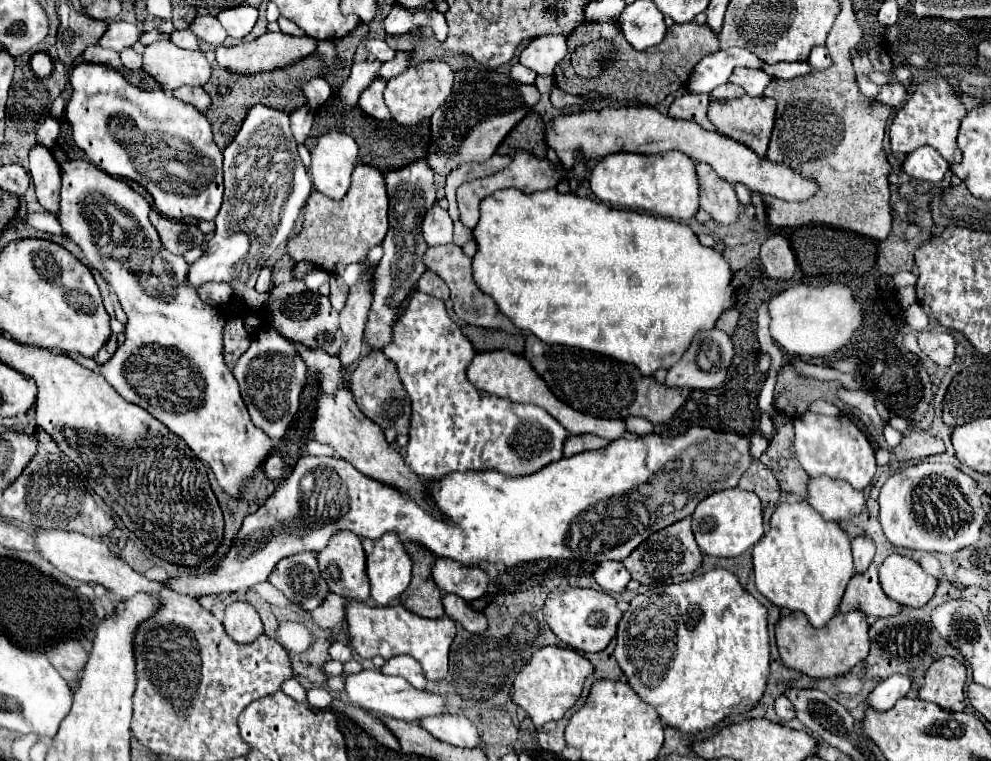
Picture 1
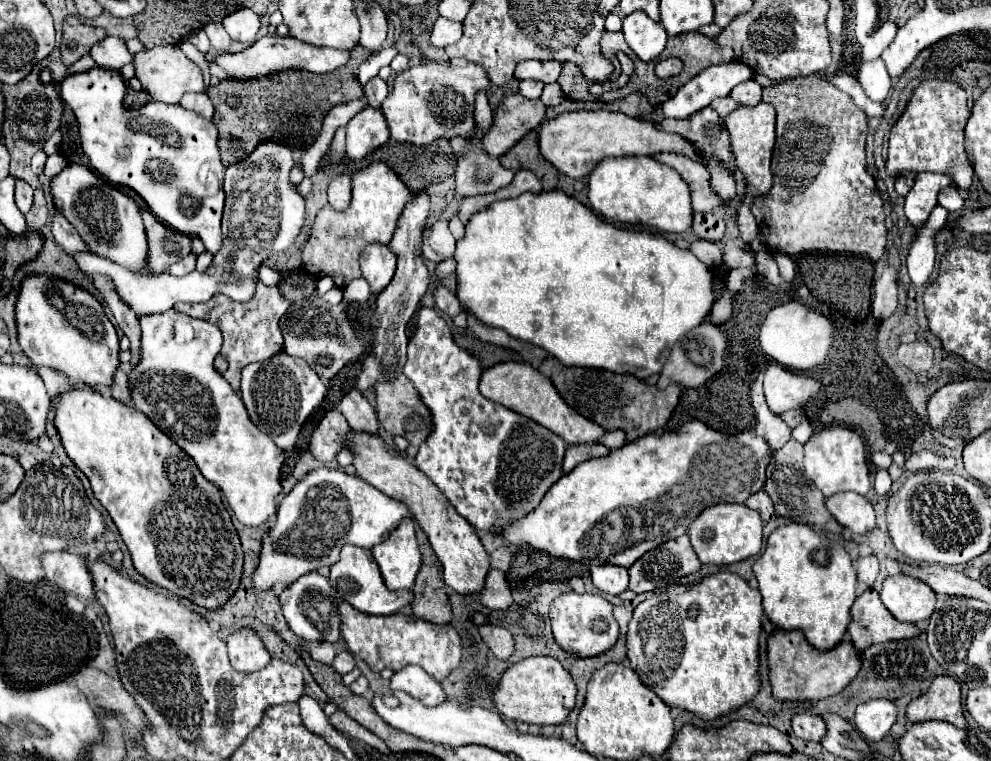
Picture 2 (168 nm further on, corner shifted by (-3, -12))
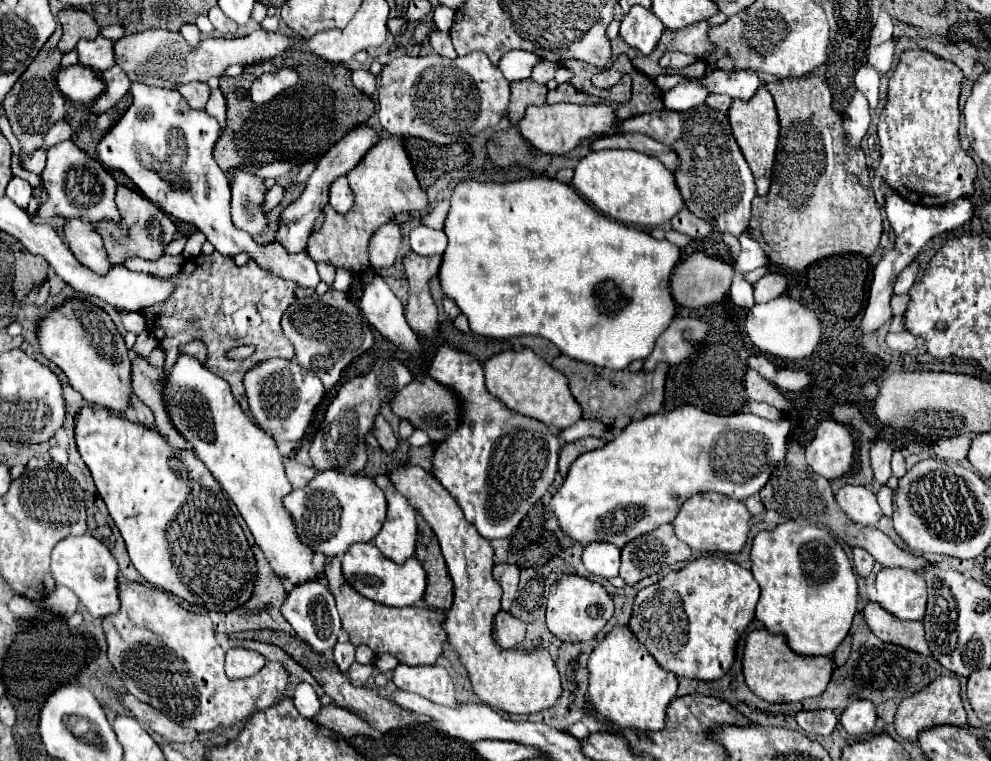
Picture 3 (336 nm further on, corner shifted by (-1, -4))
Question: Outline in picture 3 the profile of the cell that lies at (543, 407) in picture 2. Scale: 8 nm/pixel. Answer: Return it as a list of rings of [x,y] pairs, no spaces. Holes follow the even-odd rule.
[[[522,348],[518,352],[500,352],[486,360],[482,366],[486,390],[512,412],[536,418],[546,426],[554,426],[556,430],[568,428],[570,424],[578,422],[578,418],[582,418],[580,404],[570,394],[566,376],[536,356],[530,348]]]

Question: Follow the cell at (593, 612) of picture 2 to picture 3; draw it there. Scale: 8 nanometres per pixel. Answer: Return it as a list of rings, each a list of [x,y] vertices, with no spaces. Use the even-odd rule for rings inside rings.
[[[566,574],[556,584],[552,584],[548,602],[546,602],[546,622],[550,632],[564,642],[586,642],[594,640],[594,636],[606,626],[606,622],[614,614],[612,598],[608,596],[606,588],[598,582],[586,580],[582,576]]]

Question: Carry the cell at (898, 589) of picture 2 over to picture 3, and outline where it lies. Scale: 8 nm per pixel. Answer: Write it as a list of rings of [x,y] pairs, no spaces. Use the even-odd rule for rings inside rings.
[[[882,568],[876,574],[876,604],[898,620],[922,620],[926,612],[926,582],[906,568]]]

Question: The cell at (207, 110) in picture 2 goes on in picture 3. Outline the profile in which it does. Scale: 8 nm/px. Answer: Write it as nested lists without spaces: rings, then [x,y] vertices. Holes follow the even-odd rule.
[[[202,82],[182,84],[182,86],[178,86],[178,92],[186,98],[188,106],[196,108],[196,110],[204,110],[204,106],[208,102],[208,96],[210,96],[208,84],[202,84]]]

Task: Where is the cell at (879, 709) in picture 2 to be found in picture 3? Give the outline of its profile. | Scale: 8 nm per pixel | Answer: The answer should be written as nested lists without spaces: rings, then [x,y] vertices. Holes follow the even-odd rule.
[[[856,700],[854,704],[850,704],[850,708],[844,710],[840,724],[850,736],[862,736],[862,734],[874,732],[874,726],[876,726],[874,704],[866,700]]]

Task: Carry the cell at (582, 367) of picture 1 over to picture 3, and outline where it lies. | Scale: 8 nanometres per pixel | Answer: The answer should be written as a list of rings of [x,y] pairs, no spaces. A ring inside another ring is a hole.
[[[562,354],[552,362],[552,366],[556,370],[560,370],[564,376],[568,376],[572,396],[582,406],[582,418],[600,420],[604,426],[608,426],[614,432],[622,430],[628,420],[648,416],[648,414],[656,414],[662,410],[664,380],[666,380],[666,372],[668,372],[666,364],[658,364],[658,368],[650,374],[646,374],[646,372],[632,374],[628,370],[610,372],[606,368],[596,368],[592,364],[578,362],[578,360],[572,360],[572,358]],[[612,376],[614,376],[614,384],[612,384]]]

